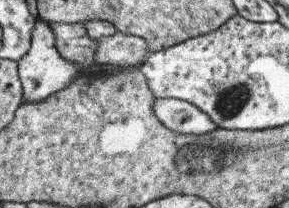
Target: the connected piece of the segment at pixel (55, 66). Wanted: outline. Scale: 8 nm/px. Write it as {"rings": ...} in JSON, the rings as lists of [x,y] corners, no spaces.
{"rings":[[[36,20],[31,29],[31,40],[29,48],[26,53],[17,61],[17,76],[19,77],[22,88],[22,102],[35,102],[51,93],[59,91],[64,86],[70,83],[70,80],[78,74],[84,72],[92,72],[93,75],[103,76],[104,74],[115,74],[122,68],[138,68],[140,63],[133,63],[133,65],[116,66],[116,65],[90,65],[89,67],[81,67],[77,63],[64,59],[59,51],[55,48],[55,37],[48,24]]]}

